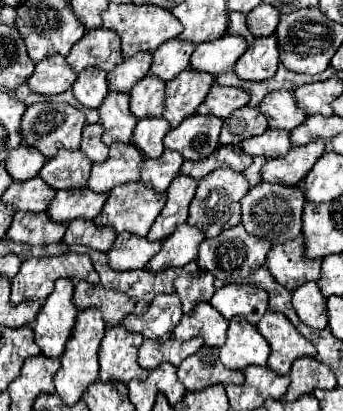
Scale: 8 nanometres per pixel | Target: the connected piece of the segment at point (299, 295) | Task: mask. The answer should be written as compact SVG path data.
M309 281L293 291L293 307L297 311L297 317L313 327L313 329L325 329L327 327L327 307L325 297L317 283Z

